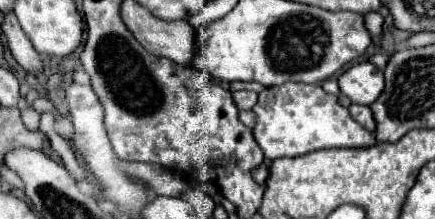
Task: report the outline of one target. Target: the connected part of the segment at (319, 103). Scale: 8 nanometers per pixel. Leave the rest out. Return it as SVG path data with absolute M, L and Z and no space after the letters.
M289 82L285 86L265 88L253 112L257 116L253 136L269 160L295 158L323 148L369 148L377 142L373 132L357 126L337 96L327 94L319 84Z

